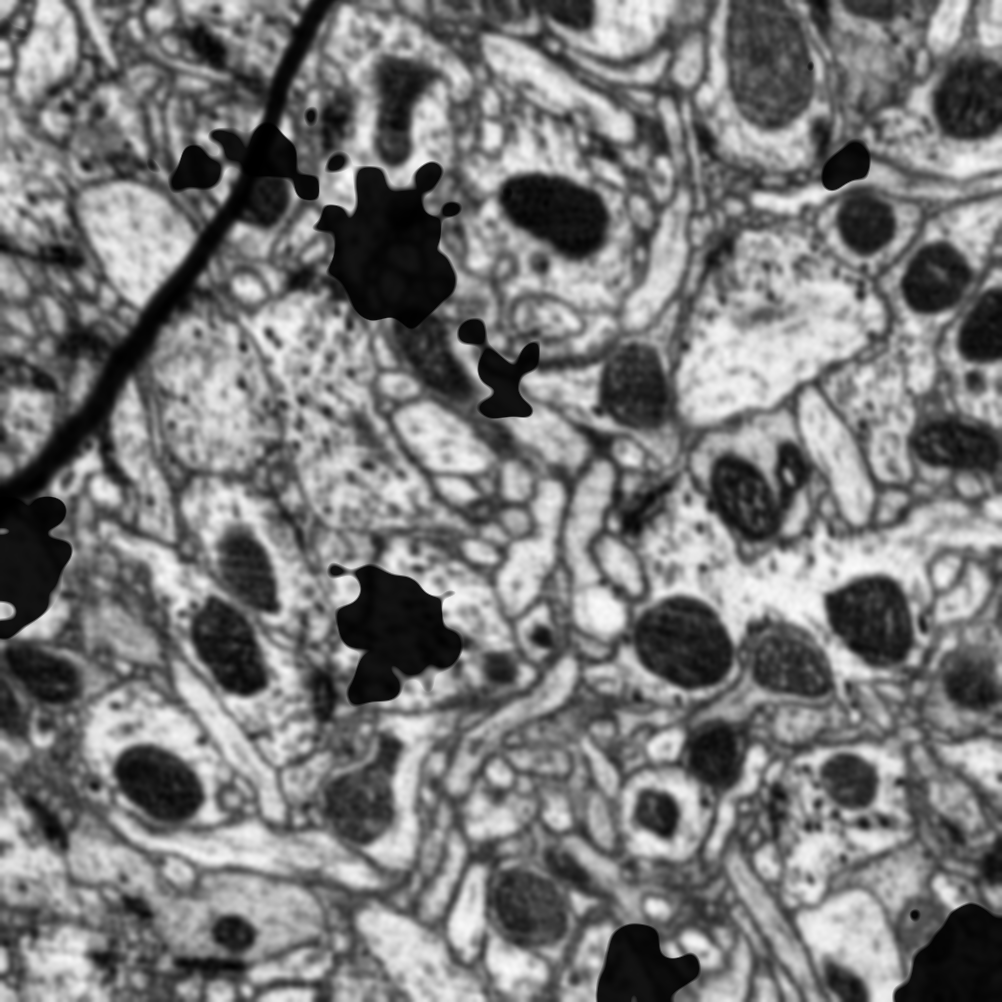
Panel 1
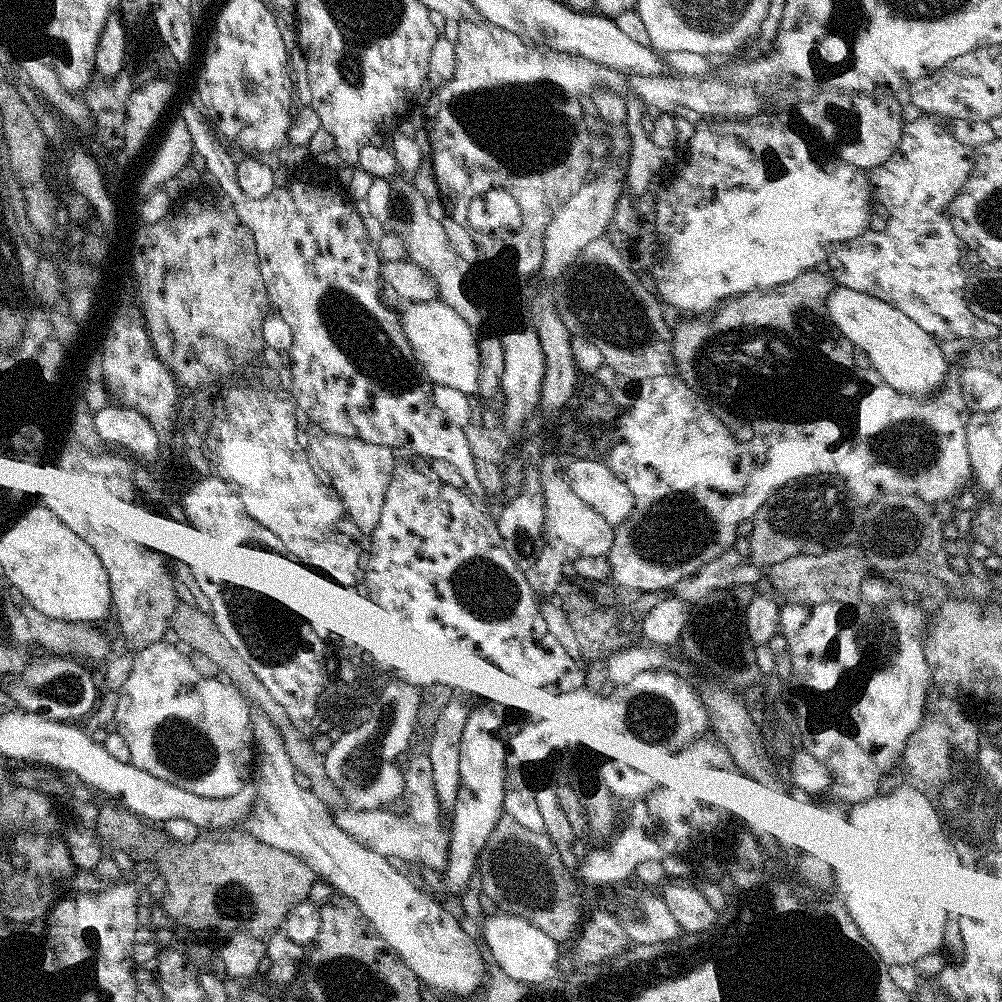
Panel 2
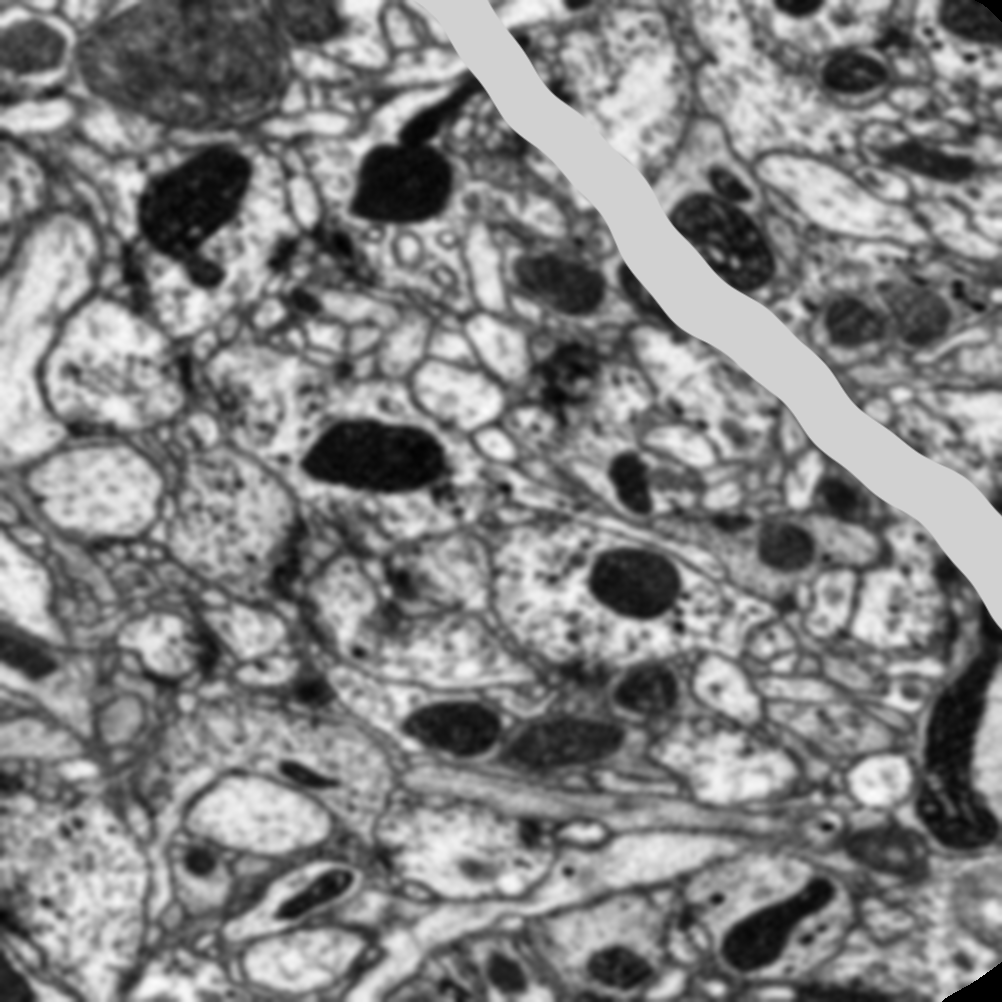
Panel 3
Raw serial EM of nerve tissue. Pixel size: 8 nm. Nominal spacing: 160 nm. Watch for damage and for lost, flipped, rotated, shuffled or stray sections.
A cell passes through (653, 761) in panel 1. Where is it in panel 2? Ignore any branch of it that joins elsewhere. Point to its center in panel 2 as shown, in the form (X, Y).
(665, 623)

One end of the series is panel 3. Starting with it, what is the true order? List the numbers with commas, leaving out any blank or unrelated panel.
3, 2, 1

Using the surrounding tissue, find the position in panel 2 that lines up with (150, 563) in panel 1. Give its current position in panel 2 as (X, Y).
(172, 500)

